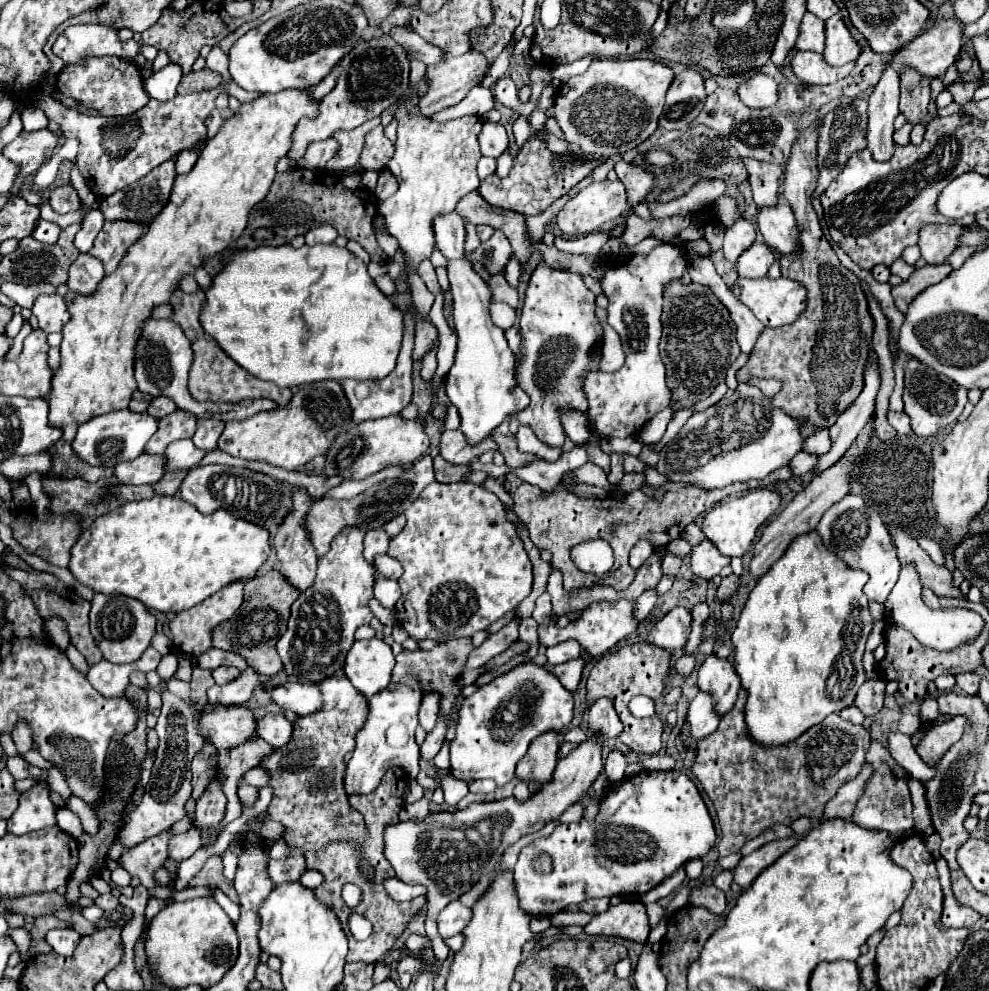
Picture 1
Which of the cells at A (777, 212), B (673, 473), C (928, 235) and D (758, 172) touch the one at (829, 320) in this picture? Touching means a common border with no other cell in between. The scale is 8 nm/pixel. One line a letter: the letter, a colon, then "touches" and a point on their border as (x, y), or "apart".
A: touches (799, 232)
B: touches (788, 415)
C: apart
D: touches (779, 186)

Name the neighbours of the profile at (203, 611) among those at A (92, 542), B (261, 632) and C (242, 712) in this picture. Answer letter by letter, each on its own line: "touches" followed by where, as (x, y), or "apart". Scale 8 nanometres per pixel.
A: touches (211, 595)
B: touches (230, 617)
C: apart

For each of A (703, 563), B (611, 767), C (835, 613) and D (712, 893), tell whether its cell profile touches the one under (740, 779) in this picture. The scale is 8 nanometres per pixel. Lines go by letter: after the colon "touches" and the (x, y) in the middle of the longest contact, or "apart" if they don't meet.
A: apart
B: apart
C: touches (774, 744)
D: apart

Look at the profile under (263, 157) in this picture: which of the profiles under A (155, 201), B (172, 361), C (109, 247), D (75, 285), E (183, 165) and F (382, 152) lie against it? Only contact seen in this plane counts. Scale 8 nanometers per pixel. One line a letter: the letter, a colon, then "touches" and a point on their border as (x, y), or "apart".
A: touches (166, 203)
B: touches (134, 352)
C: touches (126, 253)
D: touches (87, 295)
E: touches (192, 167)
F: apart

